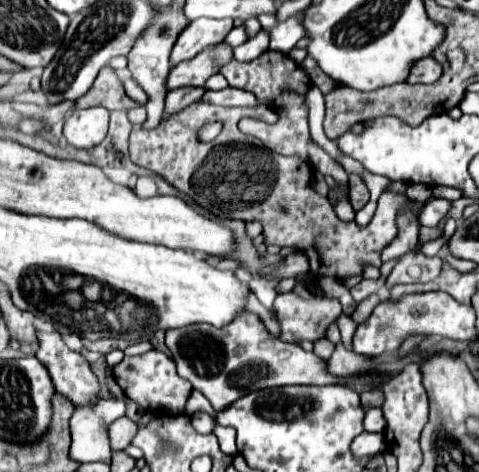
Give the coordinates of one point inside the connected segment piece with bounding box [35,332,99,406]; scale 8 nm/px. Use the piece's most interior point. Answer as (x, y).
(71, 375)

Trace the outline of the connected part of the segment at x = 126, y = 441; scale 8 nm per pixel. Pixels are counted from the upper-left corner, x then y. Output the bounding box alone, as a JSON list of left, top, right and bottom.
[109,416,137,450]

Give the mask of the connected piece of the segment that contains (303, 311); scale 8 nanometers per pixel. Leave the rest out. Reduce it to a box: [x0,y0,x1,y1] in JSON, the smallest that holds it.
[275,294,341,342]

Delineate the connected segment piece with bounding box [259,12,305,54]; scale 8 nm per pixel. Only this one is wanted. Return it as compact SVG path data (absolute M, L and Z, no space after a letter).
M301 12L293 14L285 22L279 22L275 14L259 18L261 26L271 32L269 50L277 50L277 52L289 54L289 50L297 44L297 40L301 40L301 36L305 36L305 32L301 30L301 16L299 14Z

